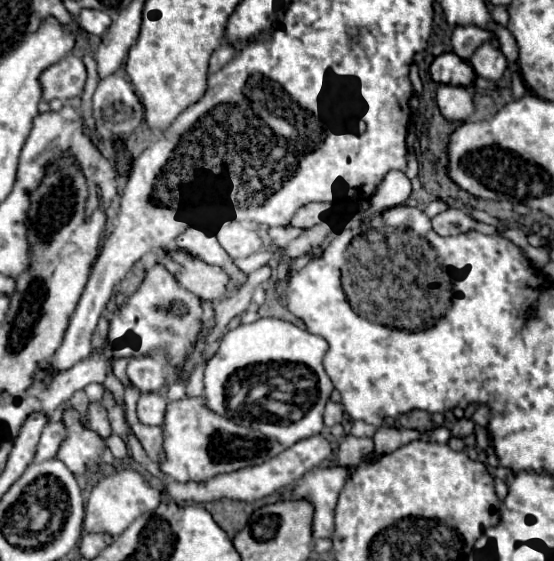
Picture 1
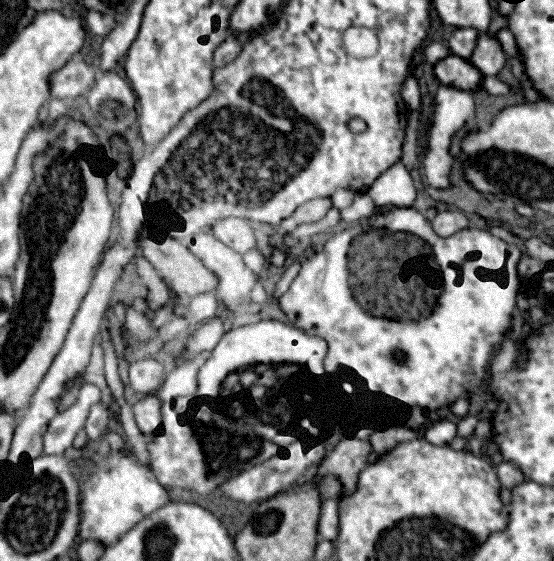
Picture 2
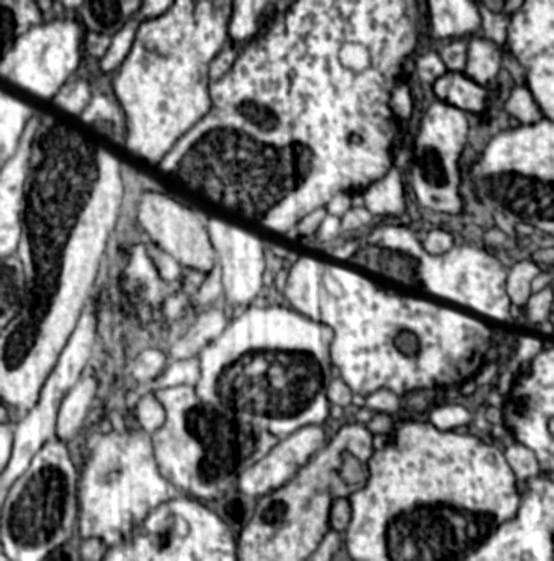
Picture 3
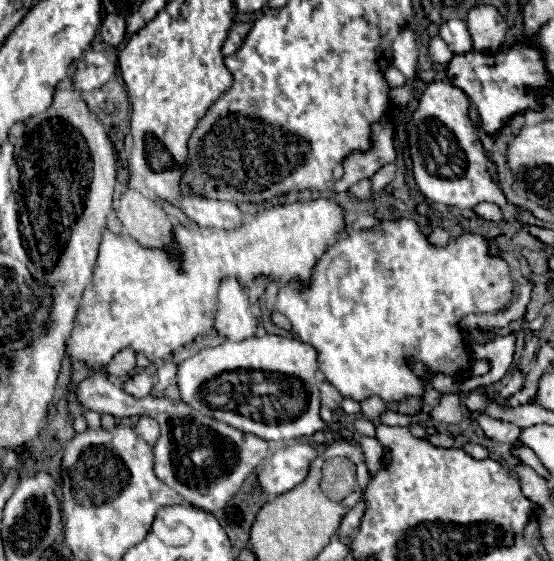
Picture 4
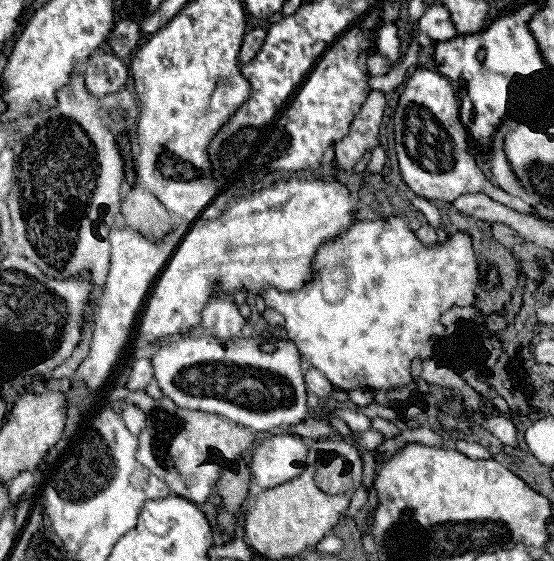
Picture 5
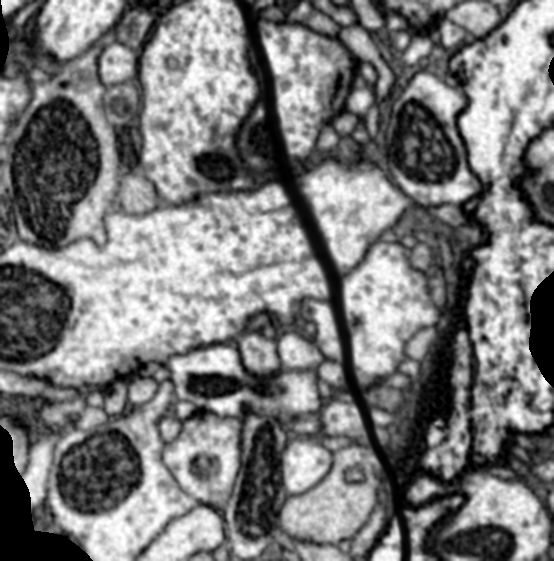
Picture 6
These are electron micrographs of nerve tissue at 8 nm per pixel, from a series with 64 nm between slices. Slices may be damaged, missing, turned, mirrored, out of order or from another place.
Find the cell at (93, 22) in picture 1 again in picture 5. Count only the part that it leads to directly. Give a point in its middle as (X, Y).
(125, 37)

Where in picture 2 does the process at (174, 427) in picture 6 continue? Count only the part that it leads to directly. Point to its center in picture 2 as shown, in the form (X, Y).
(148, 413)

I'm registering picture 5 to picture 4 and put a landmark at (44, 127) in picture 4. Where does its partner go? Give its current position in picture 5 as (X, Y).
(50, 131)

